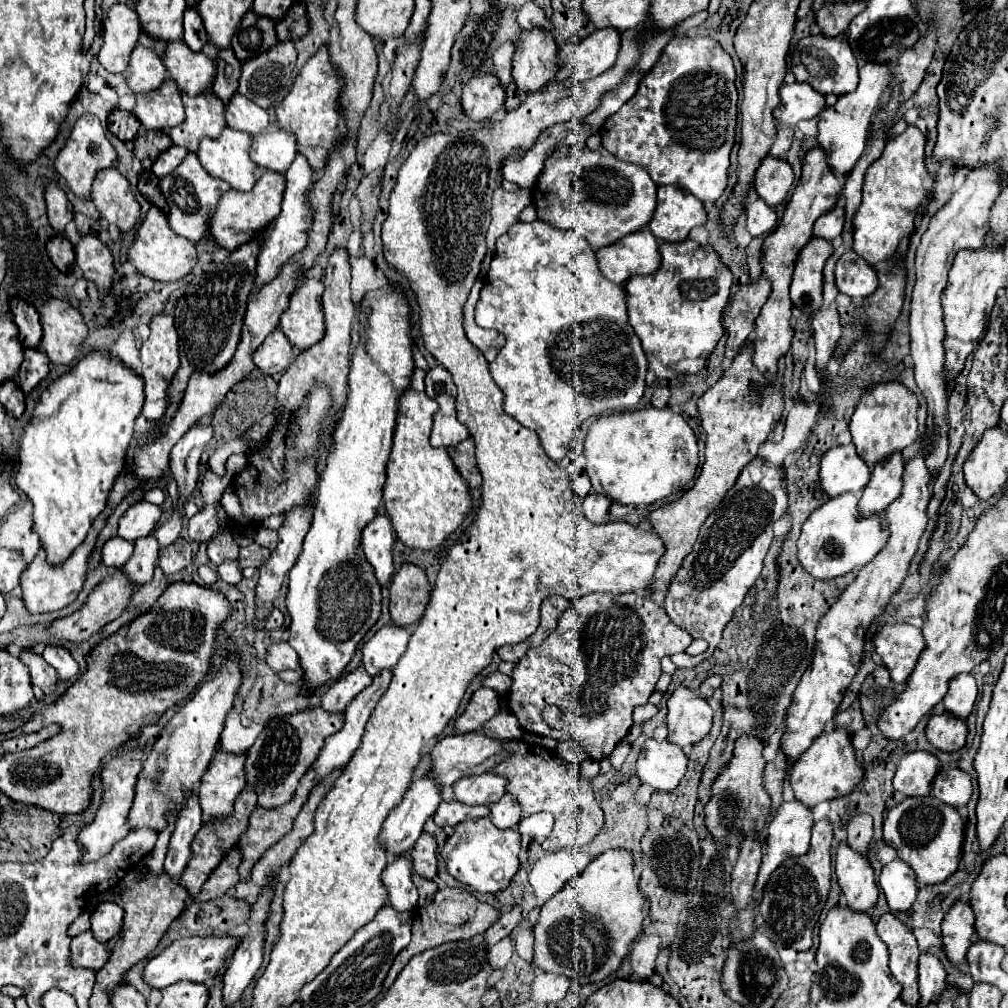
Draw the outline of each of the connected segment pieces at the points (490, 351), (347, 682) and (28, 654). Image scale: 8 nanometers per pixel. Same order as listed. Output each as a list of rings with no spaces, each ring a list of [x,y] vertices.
[[[475,281],[473,289],[471,289],[471,293],[469,293],[469,299],[467,299],[467,303],[465,303],[463,327],[465,327],[467,339],[469,339],[469,341],[485,355],[485,359],[491,363],[491,361],[497,357],[499,349],[503,347],[505,337],[503,337],[499,331],[495,331],[495,329],[483,329],[483,327],[479,327],[479,325],[475,323],[473,311],[475,311],[475,305],[477,305],[477,301],[479,301],[481,287],[483,287],[483,283],[481,283],[481,281]]]
[[[359,665],[355,671],[341,677],[321,695],[323,709],[331,713],[343,713],[345,707],[357,697],[357,693],[361,693],[367,685],[371,685],[371,681],[373,681],[371,675],[367,675],[367,671],[363,671],[363,667]]]
[[[21,649],[19,653],[19,659],[29,667],[31,671],[31,681],[35,687],[39,687],[43,693],[51,693],[55,689],[55,683],[57,683],[57,671],[35,651],[27,651]]]

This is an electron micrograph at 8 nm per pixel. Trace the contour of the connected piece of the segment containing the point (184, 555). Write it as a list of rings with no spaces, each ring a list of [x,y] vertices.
[[[181,537],[175,543],[159,549],[159,567],[165,575],[187,569],[191,563],[193,563],[191,545],[189,545],[189,541],[185,541]]]

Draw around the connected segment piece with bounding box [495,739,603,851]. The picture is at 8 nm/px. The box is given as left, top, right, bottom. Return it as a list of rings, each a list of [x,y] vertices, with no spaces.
[[[517,739],[507,743],[511,743],[511,755],[507,755],[507,759],[503,759],[495,771],[509,779],[507,789],[523,807],[523,815],[533,815],[539,811],[549,811],[555,815],[555,831],[543,841],[543,849],[561,851],[591,843],[591,839],[603,827],[603,811],[599,803],[595,803],[593,791],[577,785],[579,767],[541,745],[531,745]]]

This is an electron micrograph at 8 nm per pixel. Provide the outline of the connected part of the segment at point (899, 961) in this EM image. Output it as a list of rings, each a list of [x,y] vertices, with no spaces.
[[[891,913],[881,915],[877,921],[877,935],[889,947],[889,971],[903,985],[901,1001],[907,1005],[919,1003],[919,987],[917,987],[917,959],[919,947],[913,933]]]

